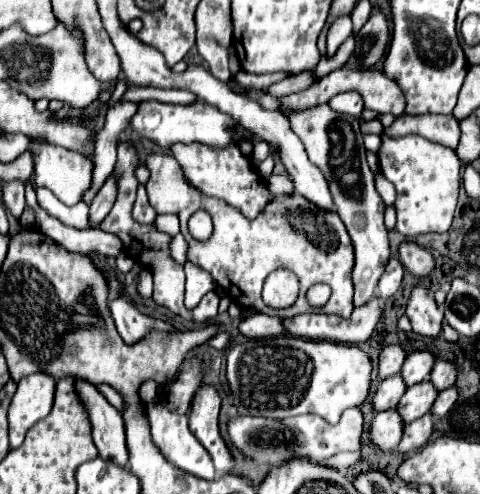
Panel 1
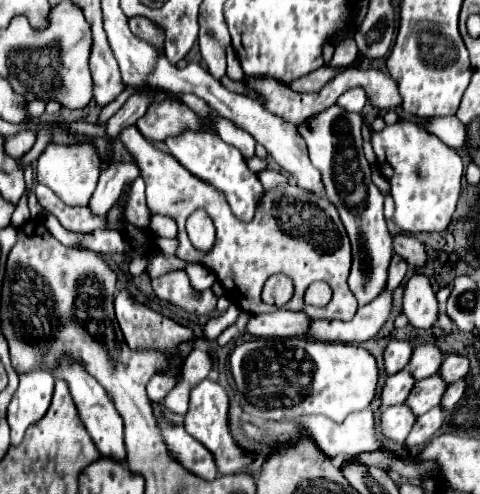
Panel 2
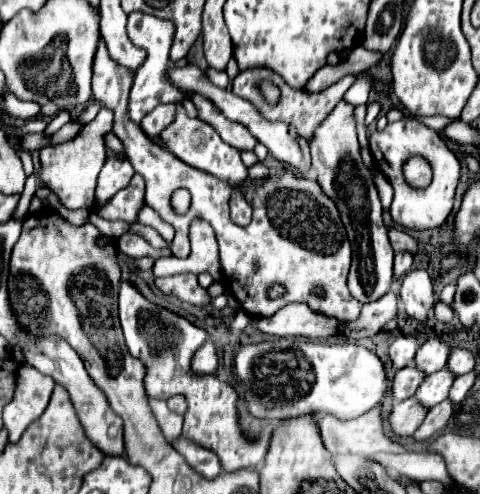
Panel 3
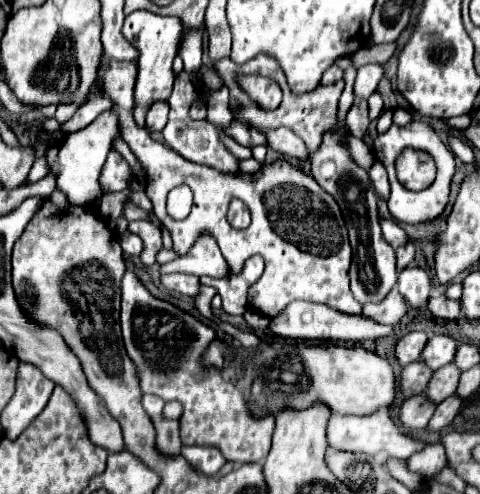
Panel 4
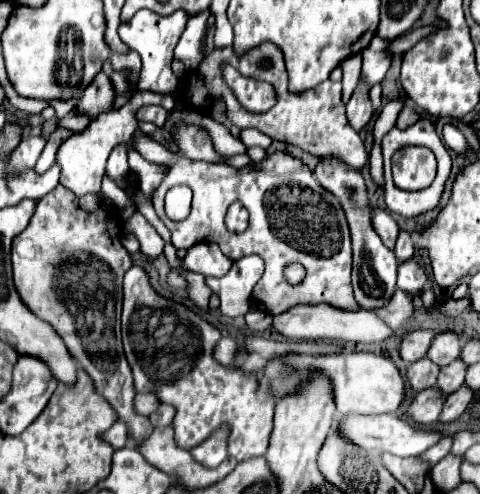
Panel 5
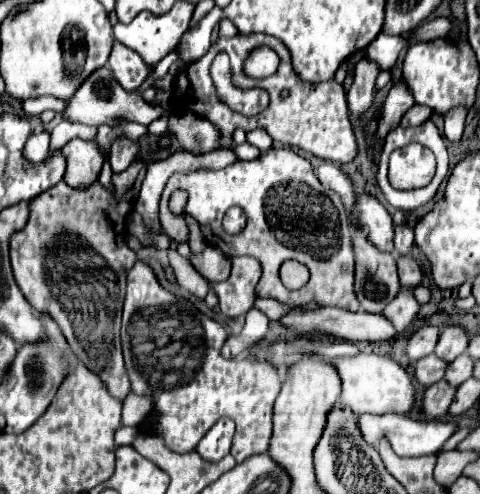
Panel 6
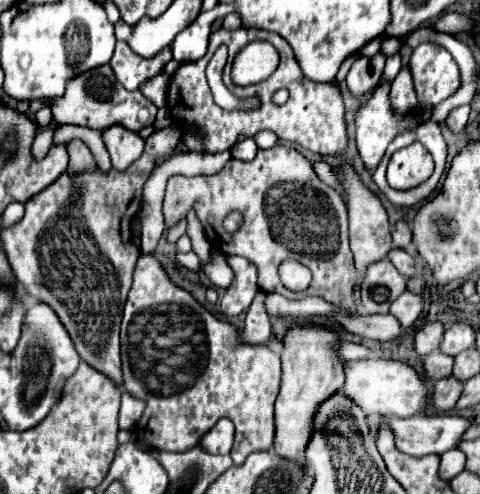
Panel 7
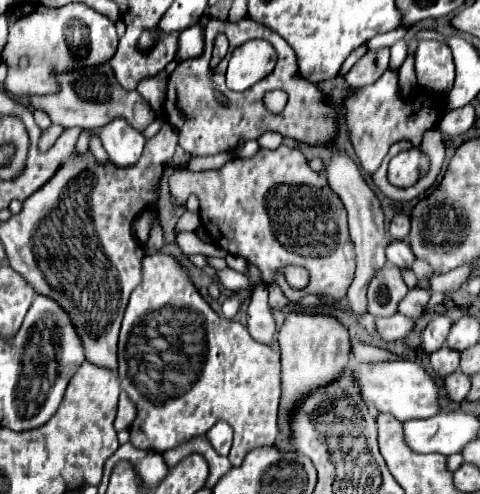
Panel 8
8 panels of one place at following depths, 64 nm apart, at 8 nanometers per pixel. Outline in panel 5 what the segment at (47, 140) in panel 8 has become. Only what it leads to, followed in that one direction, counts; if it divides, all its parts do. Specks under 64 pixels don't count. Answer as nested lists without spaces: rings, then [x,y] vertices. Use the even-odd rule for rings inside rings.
[[[30,136],[26,140],[20,142],[20,146],[16,148],[16,152],[12,152],[6,160],[8,164],[8,172],[24,172],[28,168],[34,168],[38,156],[44,150],[46,140],[42,136]]]

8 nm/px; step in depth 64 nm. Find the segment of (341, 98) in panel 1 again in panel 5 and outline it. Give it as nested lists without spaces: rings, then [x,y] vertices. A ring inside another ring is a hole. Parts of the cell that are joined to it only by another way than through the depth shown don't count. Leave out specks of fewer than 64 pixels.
[[[378,36],[372,38],[368,48],[364,48],[364,64],[362,64],[362,80],[368,88],[382,82],[384,74],[390,68],[390,56],[386,52],[388,40],[382,40]]]

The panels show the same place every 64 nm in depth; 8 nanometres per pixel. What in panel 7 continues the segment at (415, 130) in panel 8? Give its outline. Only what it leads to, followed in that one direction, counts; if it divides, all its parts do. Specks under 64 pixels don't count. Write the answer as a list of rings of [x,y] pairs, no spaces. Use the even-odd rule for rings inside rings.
[[[380,84],[372,96],[368,98],[368,102],[364,106],[360,106],[358,110],[358,116],[356,116],[356,144],[358,144],[358,152],[360,152],[360,158],[362,162],[366,164],[368,170],[374,170],[378,166],[378,162],[382,160],[388,144],[394,140],[394,136],[398,132],[404,132],[404,130],[416,130],[418,126],[418,120],[416,116],[402,116],[402,114],[396,114],[390,106],[390,98],[388,98],[388,92],[390,92],[390,84]]]

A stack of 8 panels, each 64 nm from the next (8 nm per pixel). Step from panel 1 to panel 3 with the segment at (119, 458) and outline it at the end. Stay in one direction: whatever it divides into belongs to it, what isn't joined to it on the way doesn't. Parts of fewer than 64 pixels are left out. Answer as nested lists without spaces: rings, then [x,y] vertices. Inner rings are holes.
[[[58,338],[42,340],[42,342],[28,342],[24,350],[26,350],[26,360],[28,360],[30,366],[38,368],[46,376],[52,376],[56,380],[56,384],[60,384],[68,390],[72,404],[76,408],[76,414],[78,414],[78,418],[84,426],[86,436],[92,440],[92,444],[96,448],[100,448],[104,454],[122,456],[124,454],[122,420],[120,420],[120,416],[116,416],[112,412],[108,400],[104,400],[104,392],[100,392],[100,388],[96,388],[96,384],[92,384],[92,378],[88,376],[80,356],[68,344],[64,344]]]

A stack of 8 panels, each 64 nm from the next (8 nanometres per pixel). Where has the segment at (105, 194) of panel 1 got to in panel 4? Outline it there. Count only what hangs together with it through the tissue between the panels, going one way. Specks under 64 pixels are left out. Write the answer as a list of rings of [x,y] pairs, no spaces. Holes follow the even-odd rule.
[[[110,152],[108,160],[100,172],[100,186],[104,194],[112,194],[112,192],[120,192],[124,188],[128,188],[132,180],[132,170],[128,166],[128,162],[118,154],[118,152]]]

